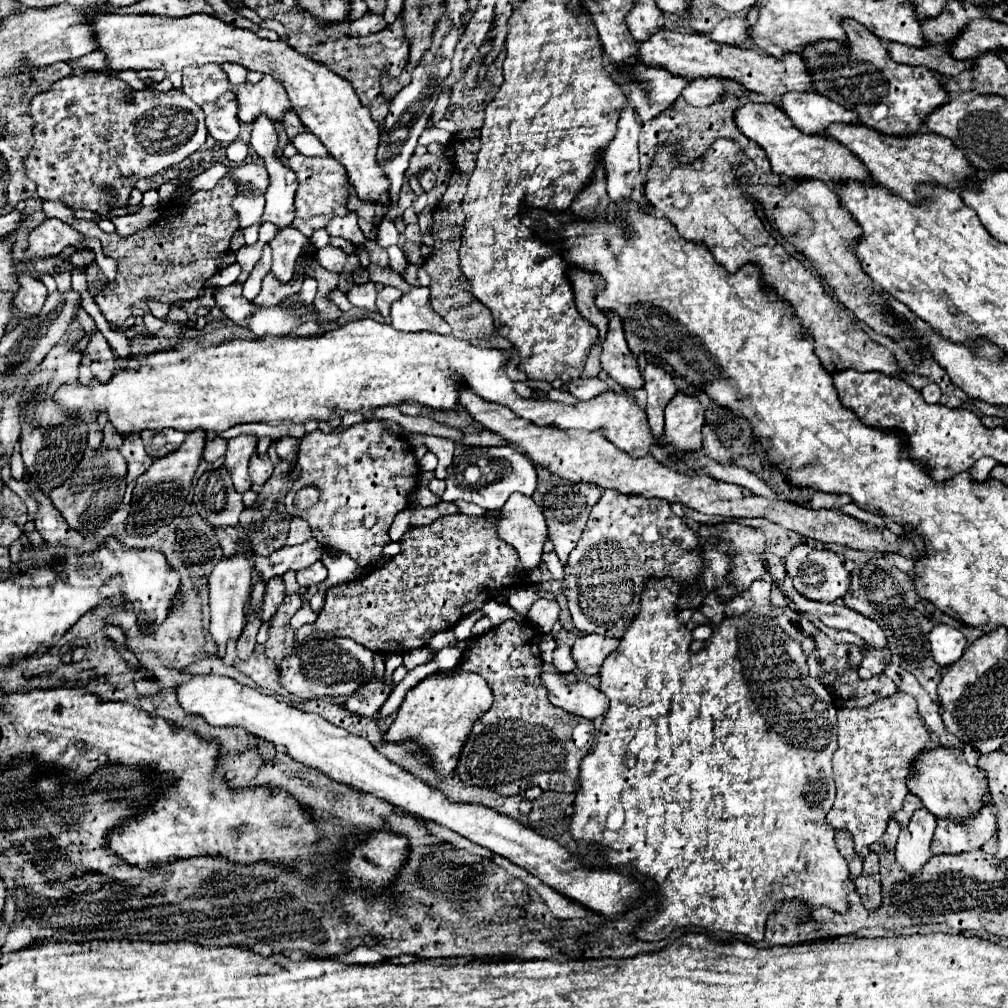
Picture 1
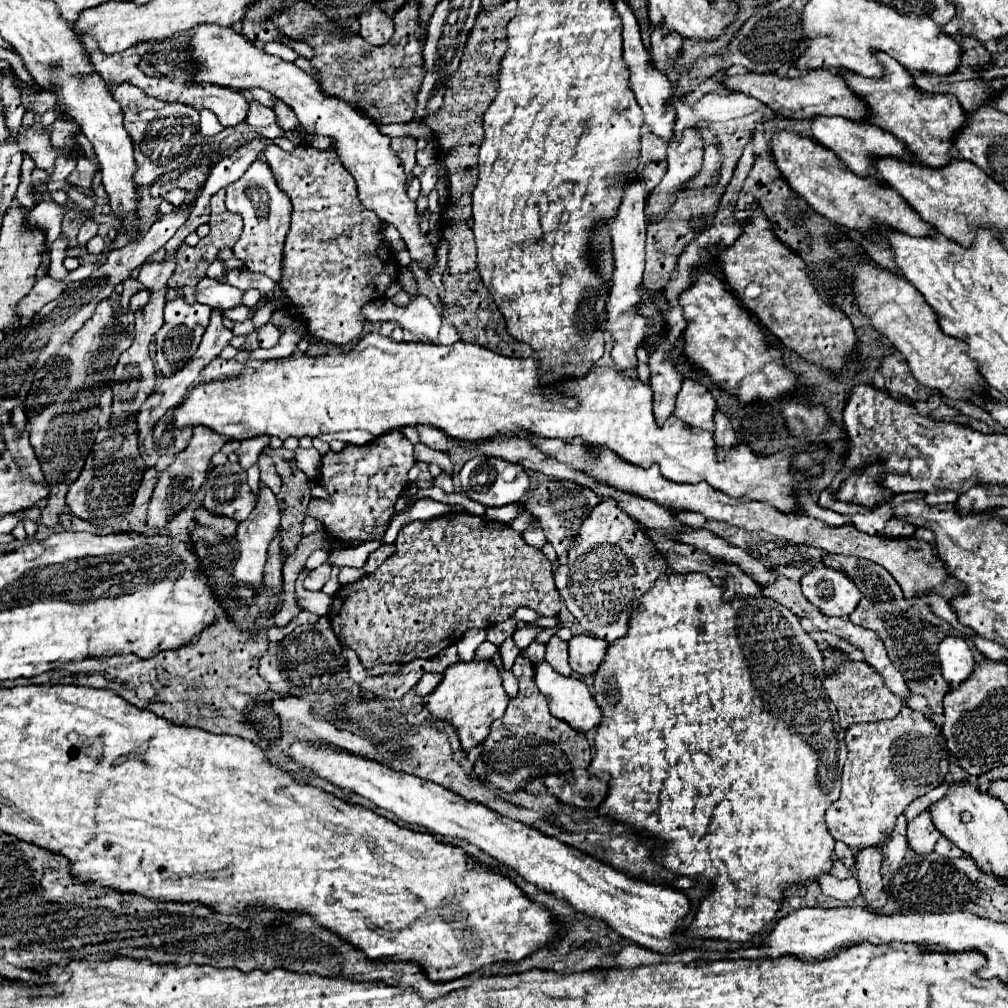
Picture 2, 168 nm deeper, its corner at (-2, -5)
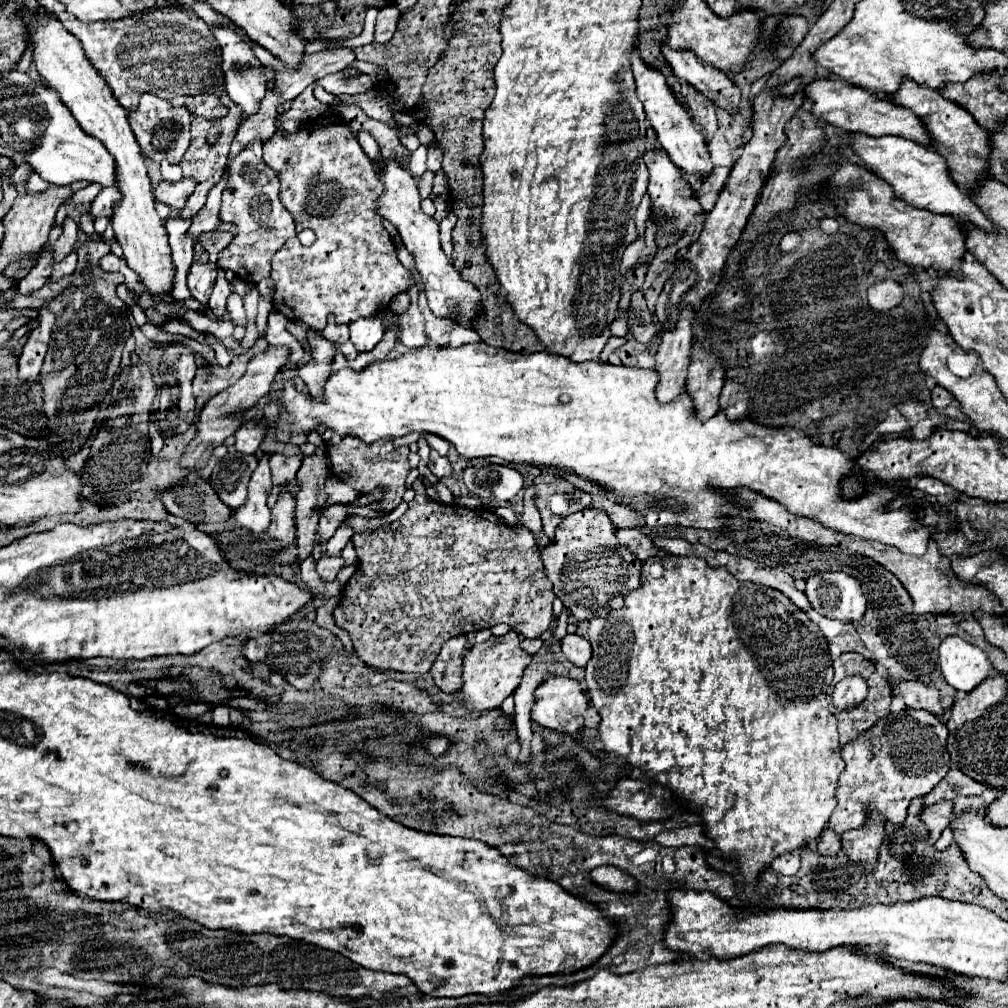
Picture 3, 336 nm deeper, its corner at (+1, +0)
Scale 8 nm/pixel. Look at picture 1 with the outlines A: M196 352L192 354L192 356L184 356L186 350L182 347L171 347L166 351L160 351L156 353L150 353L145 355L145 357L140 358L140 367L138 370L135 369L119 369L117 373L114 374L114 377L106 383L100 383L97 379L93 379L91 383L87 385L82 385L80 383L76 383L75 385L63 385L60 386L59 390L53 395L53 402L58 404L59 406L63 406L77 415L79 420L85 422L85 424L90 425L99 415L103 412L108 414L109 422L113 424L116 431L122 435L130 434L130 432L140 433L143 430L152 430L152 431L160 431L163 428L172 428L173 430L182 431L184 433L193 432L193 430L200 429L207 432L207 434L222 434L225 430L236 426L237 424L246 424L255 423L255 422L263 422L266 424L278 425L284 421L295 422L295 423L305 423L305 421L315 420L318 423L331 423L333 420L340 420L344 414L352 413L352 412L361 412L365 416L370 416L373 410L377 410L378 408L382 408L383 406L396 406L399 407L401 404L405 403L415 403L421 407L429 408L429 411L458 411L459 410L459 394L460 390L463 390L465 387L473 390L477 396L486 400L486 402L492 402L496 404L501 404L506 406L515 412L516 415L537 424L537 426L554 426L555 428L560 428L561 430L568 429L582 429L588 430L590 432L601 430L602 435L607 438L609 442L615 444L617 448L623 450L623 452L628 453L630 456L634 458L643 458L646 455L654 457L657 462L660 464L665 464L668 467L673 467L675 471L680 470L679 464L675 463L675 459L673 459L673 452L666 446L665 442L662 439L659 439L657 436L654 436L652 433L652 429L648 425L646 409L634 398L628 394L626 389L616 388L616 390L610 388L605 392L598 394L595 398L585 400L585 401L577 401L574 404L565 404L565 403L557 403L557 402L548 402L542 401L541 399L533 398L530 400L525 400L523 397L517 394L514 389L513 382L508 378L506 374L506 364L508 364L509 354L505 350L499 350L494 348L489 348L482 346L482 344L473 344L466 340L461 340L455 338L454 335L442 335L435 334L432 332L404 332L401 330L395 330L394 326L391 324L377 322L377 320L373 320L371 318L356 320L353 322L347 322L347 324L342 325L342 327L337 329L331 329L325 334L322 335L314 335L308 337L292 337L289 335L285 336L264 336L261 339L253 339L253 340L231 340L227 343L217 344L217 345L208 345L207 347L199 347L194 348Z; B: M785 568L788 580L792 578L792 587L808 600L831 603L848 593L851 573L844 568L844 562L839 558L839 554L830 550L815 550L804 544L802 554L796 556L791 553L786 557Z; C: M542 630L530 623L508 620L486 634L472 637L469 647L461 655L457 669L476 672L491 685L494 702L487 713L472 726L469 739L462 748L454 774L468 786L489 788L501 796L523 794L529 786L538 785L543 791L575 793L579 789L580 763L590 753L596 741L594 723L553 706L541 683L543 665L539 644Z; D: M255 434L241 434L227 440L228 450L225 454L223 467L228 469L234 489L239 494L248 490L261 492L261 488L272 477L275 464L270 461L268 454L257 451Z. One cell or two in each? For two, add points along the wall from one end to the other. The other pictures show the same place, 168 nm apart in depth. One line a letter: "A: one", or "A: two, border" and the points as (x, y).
A: one
B: one
C: one
D: two, border (257, 451), (251, 456), (248, 463), (251, 488)

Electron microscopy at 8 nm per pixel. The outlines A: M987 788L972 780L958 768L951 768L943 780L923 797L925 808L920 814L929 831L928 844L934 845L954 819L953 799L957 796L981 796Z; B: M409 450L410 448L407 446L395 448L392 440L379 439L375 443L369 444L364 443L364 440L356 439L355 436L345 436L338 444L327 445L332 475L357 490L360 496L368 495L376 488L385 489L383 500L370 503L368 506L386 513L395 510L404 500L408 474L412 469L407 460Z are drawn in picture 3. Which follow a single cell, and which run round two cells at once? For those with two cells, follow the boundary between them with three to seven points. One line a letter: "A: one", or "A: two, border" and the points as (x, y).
A: two, border (952, 801), (950, 799), (941, 799), (925, 807)
B: one

